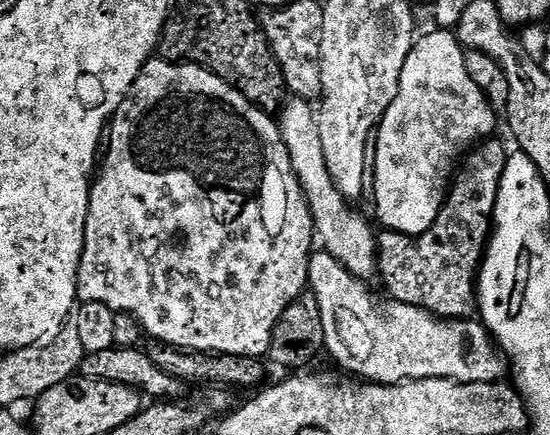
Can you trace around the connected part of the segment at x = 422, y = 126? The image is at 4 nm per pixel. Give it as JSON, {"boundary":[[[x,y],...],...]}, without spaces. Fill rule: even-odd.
{"boundary":[[[435,31],[425,36],[423,33],[412,47],[402,70],[398,94],[394,102],[390,102],[390,110],[386,110],[374,133],[377,161],[371,191],[376,194],[376,216],[387,231],[400,232],[403,236],[417,237],[430,230],[444,208],[450,185],[458,171],[458,161],[469,149],[495,133],[492,131],[496,128],[498,116],[497,109],[493,108],[486,94],[478,90],[478,82],[470,78],[470,70],[466,70],[464,45],[451,31]]]}

